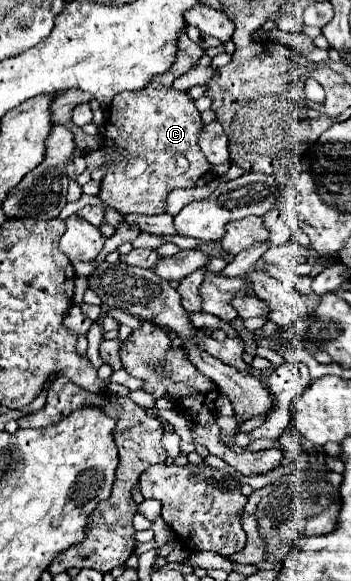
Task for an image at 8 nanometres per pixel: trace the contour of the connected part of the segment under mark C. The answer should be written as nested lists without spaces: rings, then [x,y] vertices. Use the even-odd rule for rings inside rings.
[[[151,87],[119,93],[107,109],[107,121],[103,125],[103,141],[107,147],[123,147],[119,157],[129,159],[127,163],[117,163],[101,181],[97,197],[115,207],[121,215],[161,215],[167,207],[167,195],[173,189],[195,187],[211,163],[201,153],[197,141],[203,129],[199,111],[187,93],[173,91],[171,87]]]

